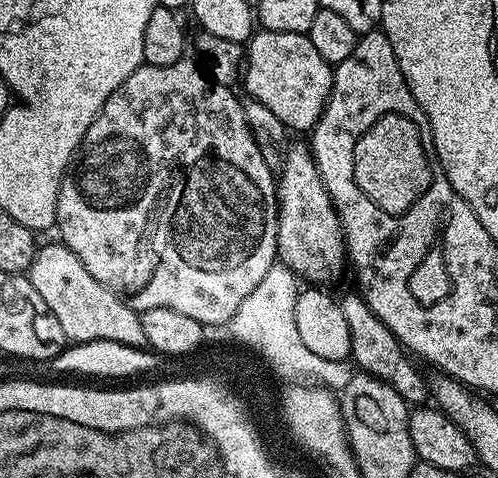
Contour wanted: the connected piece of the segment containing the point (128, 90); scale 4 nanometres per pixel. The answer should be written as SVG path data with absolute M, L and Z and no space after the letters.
M191 59L174 62L174 66L150 66L143 63L138 70L134 70L134 74L130 74L130 78L126 78L126 82L122 82L122 86L118 86L118 90L110 94L110 98L106 98L102 110L84 135L82 151L75 165L76 177L73 180L72 177L65 179L59 188L54 220L58 228L60 224L59 239L71 252L78 254L82 266L86 266L86 270L90 270L98 282L105 284L136 312L169 308L178 310L178 314L186 314L186 318L194 318L205 326L227 325L234 318L238 306L242 306L246 294L250 294L250 290L254 290L254 286L266 278L266 270L277 263L278 184L267 168L265 159L258 150L258 142L247 124L245 105L231 92L228 84L215 84L203 67Z

